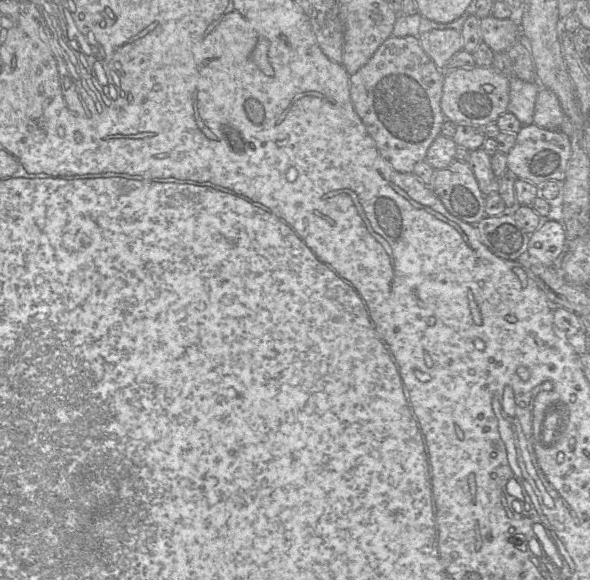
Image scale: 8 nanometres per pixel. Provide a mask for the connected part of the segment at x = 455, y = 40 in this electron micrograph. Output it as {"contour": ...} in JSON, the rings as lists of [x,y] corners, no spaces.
{"contour":[[[432,29],[420,34],[418,39],[439,69],[444,69],[451,57],[463,50],[461,31],[455,29]]]}

